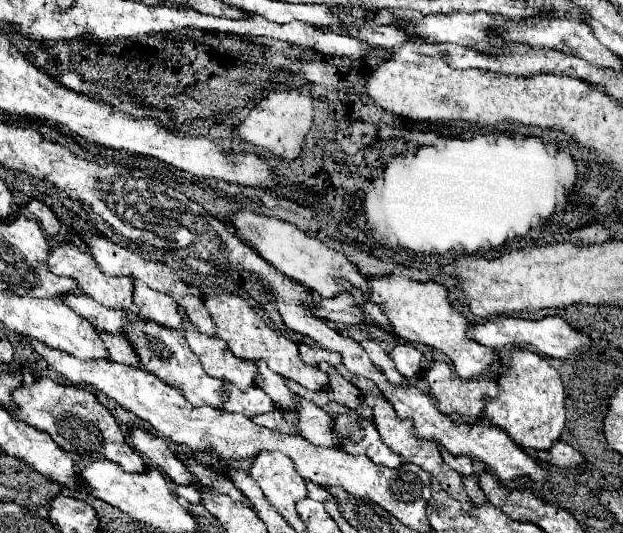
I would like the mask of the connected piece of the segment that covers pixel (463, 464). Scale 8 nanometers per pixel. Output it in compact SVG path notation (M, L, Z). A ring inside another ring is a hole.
M439 446L439 448L441 448L443 462L447 466L451 466L453 470L457 470L461 476L473 476L473 462L471 462L471 458L467 458L467 456L455 456L455 454L447 452L443 446Z

